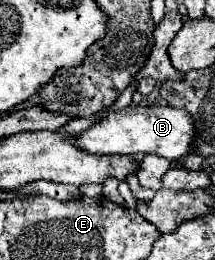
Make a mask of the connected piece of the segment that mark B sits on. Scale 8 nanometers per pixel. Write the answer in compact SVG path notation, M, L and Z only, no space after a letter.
M130 105L122 111L110 113L100 123L86 129L72 143L94 155L146 155L154 153L170 161L178 161L192 153L194 141L194 117L186 109L178 107L138 107Z

